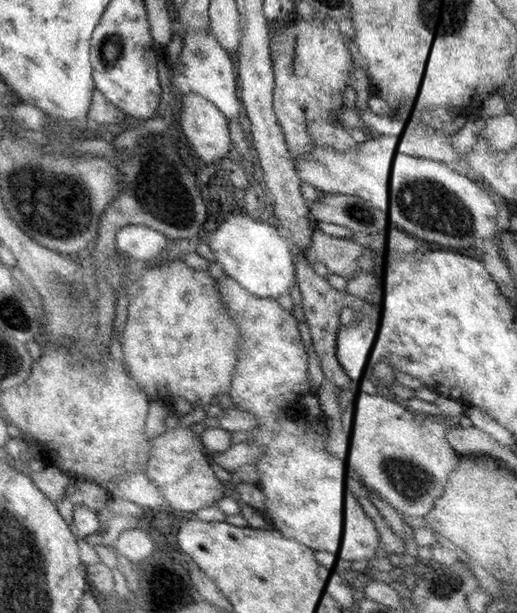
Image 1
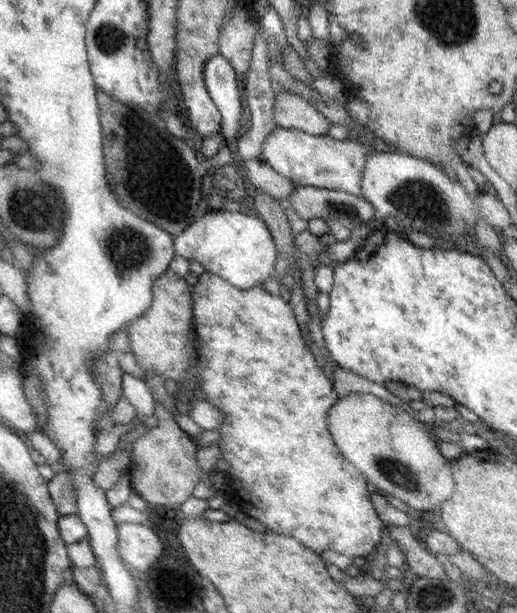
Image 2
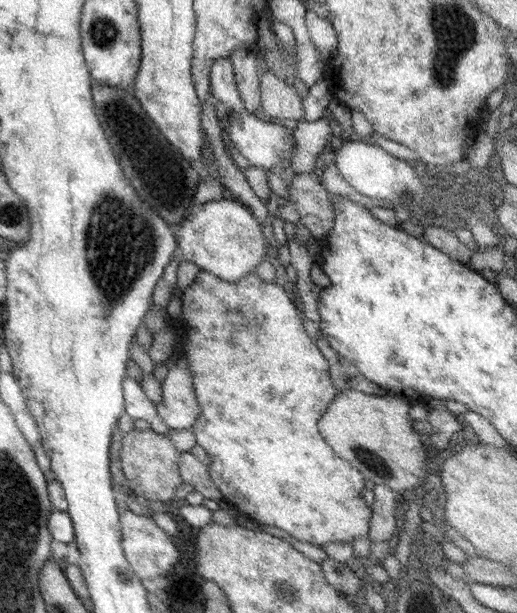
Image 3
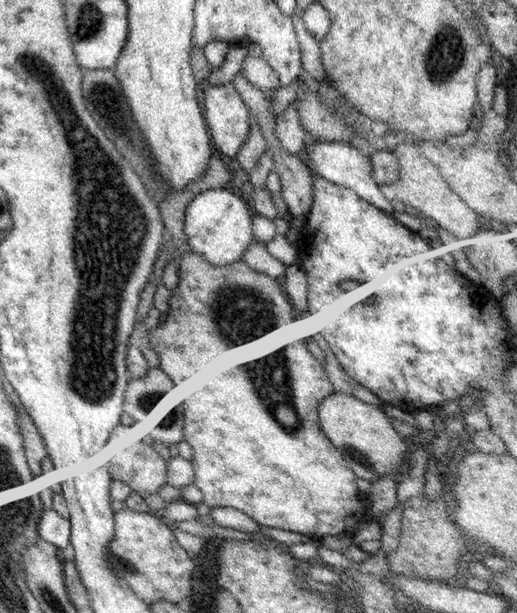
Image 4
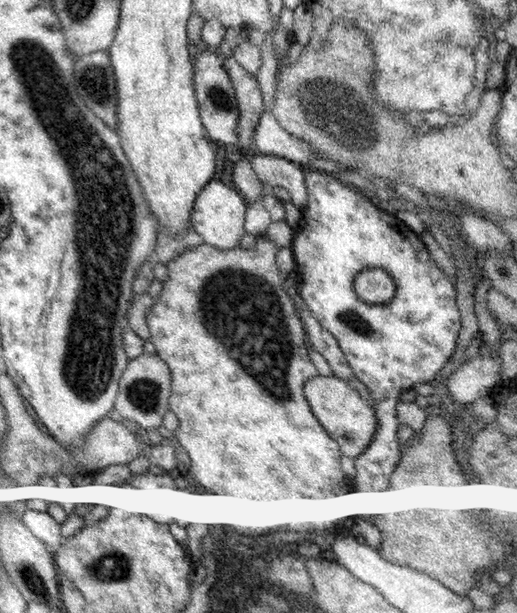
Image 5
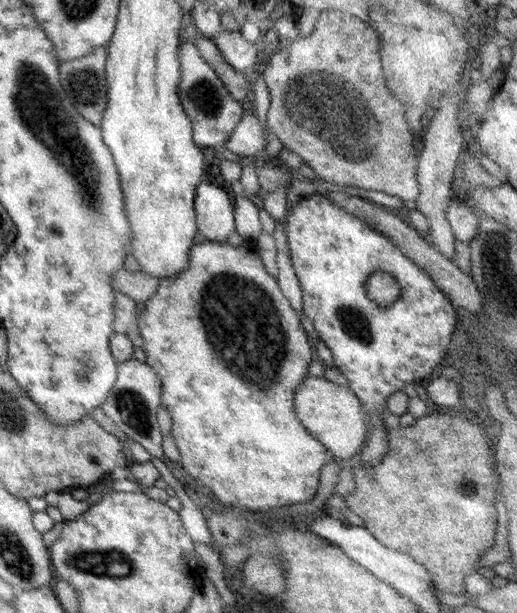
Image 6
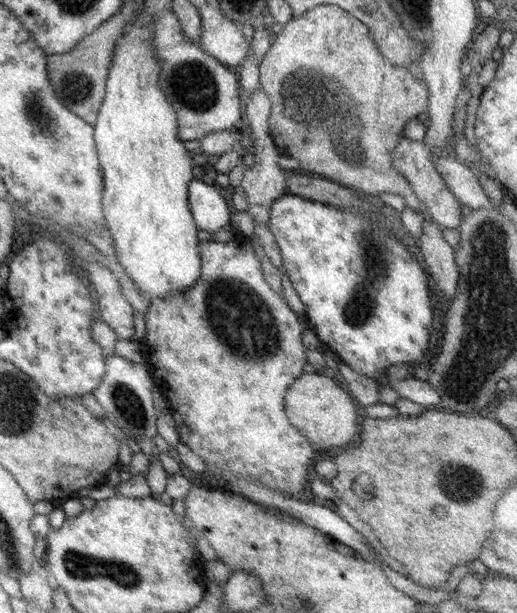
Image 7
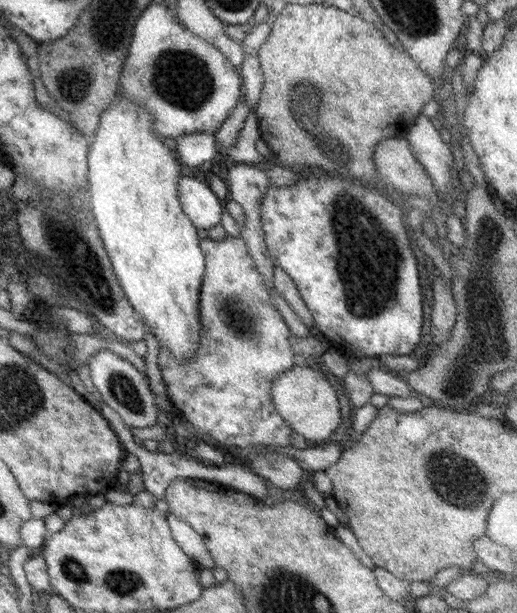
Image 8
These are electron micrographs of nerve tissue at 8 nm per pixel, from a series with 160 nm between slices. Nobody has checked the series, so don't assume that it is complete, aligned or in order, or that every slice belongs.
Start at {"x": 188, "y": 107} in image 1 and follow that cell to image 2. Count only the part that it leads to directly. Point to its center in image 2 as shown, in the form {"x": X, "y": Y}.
{"x": 203, "y": 1}

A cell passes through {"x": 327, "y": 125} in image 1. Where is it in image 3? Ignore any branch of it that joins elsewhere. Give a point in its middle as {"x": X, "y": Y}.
{"x": 279, "y": 100}

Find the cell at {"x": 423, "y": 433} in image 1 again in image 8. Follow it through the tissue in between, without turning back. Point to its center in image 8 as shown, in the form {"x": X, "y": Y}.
{"x": 308, "y": 401}

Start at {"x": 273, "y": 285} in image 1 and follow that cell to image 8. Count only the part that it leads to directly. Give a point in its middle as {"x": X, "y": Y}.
{"x": 201, "y": 207}

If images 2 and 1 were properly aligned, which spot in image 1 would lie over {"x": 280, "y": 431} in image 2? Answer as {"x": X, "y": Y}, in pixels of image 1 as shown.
{"x": 288, "y": 433}

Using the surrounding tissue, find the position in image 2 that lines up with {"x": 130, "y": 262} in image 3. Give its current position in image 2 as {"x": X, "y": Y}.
{"x": 130, "y": 262}

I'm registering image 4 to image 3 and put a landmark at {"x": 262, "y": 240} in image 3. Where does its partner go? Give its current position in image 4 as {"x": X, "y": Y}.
{"x": 261, "y": 239}

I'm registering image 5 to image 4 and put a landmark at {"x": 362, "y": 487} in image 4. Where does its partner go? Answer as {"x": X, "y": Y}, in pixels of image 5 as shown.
{"x": 359, "y": 473}

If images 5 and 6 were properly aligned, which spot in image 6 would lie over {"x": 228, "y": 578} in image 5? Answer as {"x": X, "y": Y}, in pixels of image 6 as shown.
{"x": 228, "y": 566}

